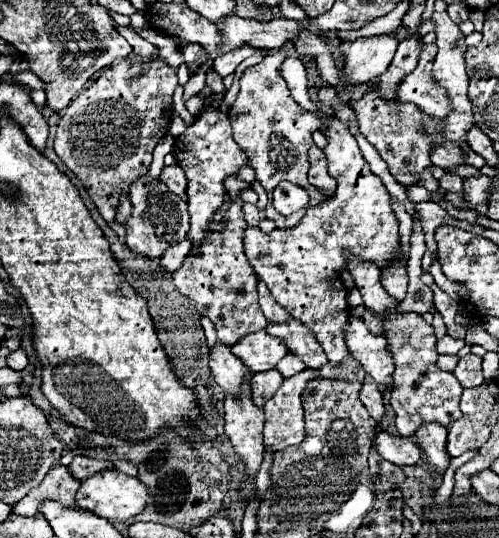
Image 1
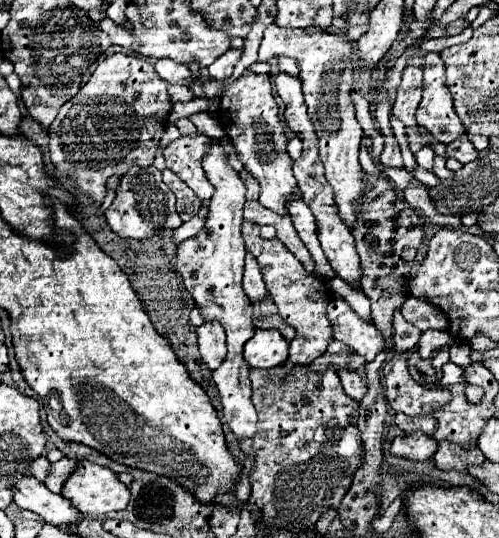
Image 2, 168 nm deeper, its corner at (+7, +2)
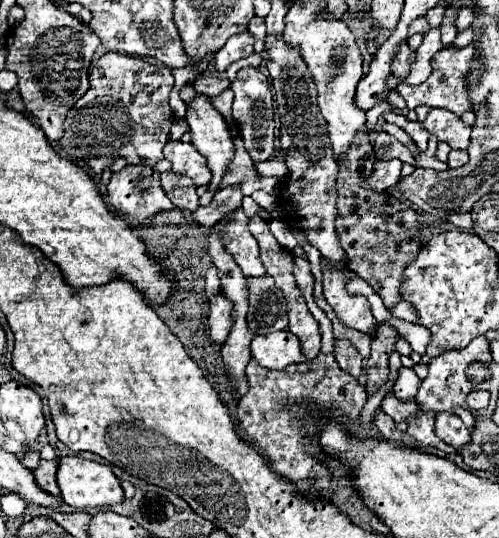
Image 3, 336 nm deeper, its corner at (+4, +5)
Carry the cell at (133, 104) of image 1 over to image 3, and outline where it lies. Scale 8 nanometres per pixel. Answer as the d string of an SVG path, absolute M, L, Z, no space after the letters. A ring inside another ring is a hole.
M114 51L102 55L90 71L90 89L70 109L64 121L66 133L60 139L62 153L72 161L86 161L96 179L118 157L152 167L164 159L162 149L170 141L174 115L168 105L168 95L172 87L174 77L168 67Z

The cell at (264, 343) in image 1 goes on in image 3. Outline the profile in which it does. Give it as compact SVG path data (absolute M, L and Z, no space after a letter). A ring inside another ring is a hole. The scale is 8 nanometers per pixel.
M288 331L256 335L252 341L252 357L266 369L284 369L290 363L302 363L300 341Z

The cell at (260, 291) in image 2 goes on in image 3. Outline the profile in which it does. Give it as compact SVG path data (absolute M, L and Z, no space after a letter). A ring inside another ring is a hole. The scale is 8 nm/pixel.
M242 207L228 213L222 229L222 245L234 257L244 277L262 277L266 275L266 269L258 255L258 243L252 233L248 233L248 221Z

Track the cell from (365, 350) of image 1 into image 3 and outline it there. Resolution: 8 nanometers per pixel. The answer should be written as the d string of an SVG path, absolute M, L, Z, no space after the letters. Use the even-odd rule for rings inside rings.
M320 257L322 265L322 285L324 285L324 297L340 317L340 321L348 327L354 327L362 333L372 333L376 327L376 321L370 313L368 299L364 295L354 295L346 289L346 279L352 277L352 271L348 269L346 261L332 261L328 257Z

